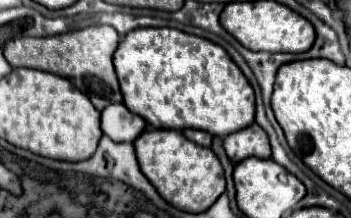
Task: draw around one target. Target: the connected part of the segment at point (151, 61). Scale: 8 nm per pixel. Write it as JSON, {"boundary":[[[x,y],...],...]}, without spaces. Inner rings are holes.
{"boundary":[[[137,28],[121,40],[113,62],[125,106],[145,118],[145,122],[153,128],[195,128],[213,136],[227,136],[255,122],[255,94],[251,84],[225,52],[225,48],[211,40],[185,34],[177,28]]]}

